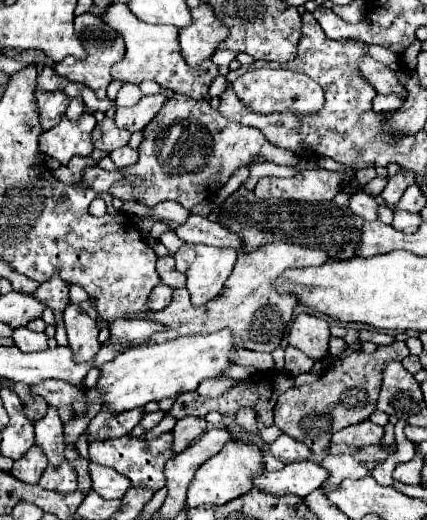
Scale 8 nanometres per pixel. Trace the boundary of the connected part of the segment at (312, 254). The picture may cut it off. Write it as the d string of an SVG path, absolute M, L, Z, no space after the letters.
M271 242L263 248L239 254L237 264L227 278L219 296L203 304L203 308L193 308L189 300L189 292L185 288L175 290L173 302L161 312L149 312L147 316L155 316L167 324L167 332L159 332L151 338L151 342L171 340L175 336L195 336L195 334L211 334L223 328L231 328L235 332L235 346L245 350L259 350L259 352L273 352L291 322L293 308L297 306L297 296L291 292L277 292L277 278L289 268L303 268L303 266L321 266L329 262L329 254L315 248L303 248L297 244L285 242Z

